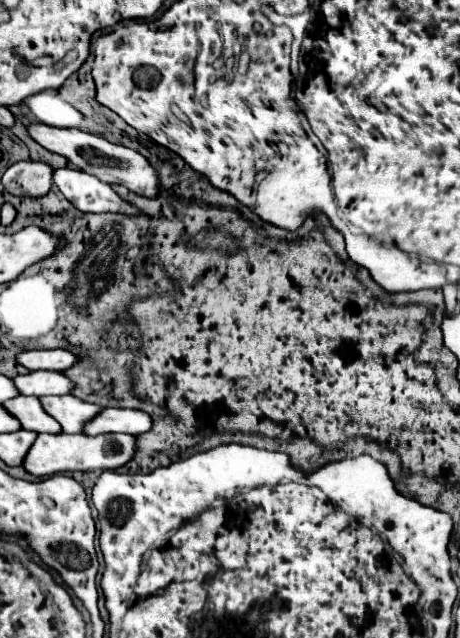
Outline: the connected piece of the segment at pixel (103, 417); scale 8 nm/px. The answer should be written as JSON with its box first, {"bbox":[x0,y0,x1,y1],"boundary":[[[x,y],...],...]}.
{"bbox":[82,409,152,437],"boundary":[[[102,409],[94,419],[84,425],[82,433],[92,437],[104,433],[128,433],[140,435],[152,427],[152,419],[148,413],[140,409]]]}

